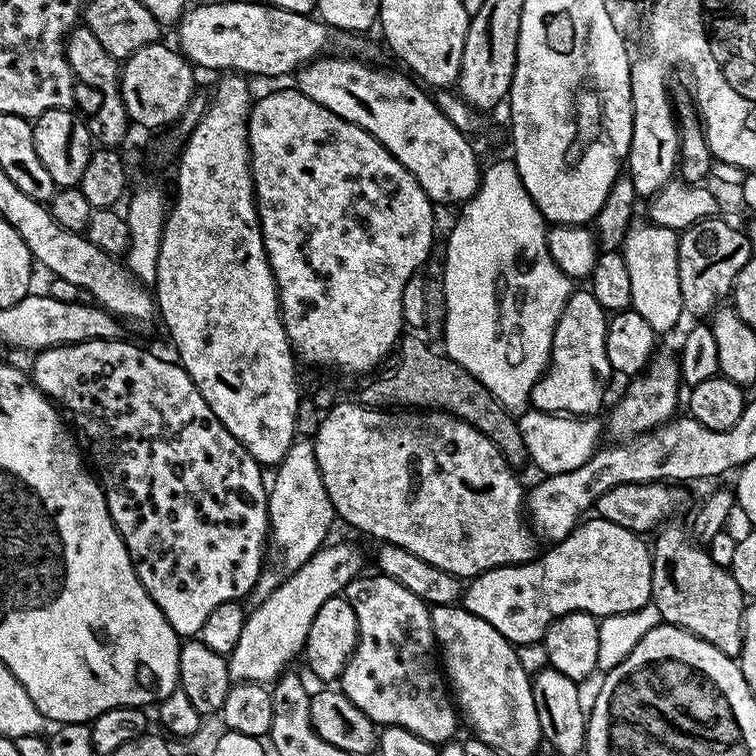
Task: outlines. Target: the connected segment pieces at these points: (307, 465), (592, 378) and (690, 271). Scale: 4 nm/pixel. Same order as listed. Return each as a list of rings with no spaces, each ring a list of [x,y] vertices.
[[[298,438],[290,446],[286,458],[275,469],[276,481],[268,488],[268,526],[271,543],[280,547],[280,556],[284,559],[284,572],[291,574],[299,570],[313,554],[325,547],[329,539],[328,531],[332,520],[337,519],[318,462],[314,454],[312,440]]]
[[[573,291],[556,323],[548,367],[532,391],[530,404],[535,411],[588,418],[602,408],[603,392],[613,374],[610,358],[606,358],[609,319],[592,291]]]
[[[720,219],[699,220],[679,233],[678,285],[684,310],[692,311],[699,318],[711,317],[717,305],[733,295],[742,266],[754,258],[754,245],[748,241],[747,231],[739,232],[734,225]]]

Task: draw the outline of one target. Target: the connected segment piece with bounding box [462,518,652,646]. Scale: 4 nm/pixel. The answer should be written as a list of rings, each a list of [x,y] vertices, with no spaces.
[[[585,519],[583,522],[577,524],[576,529],[566,539],[555,541],[549,547],[552,549],[545,556],[543,553],[537,555],[536,559],[530,561],[528,564],[507,564],[504,568],[492,568],[488,572],[483,572],[480,576],[471,577],[462,592],[462,607],[470,614],[474,614],[486,622],[490,622],[490,626],[494,626],[494,630],[498,630],[498,634],[502,634],[502,638],[506,638],[512,645],[521,646],[520,644],[539,645],[543,641],[544,635],[548,633],[548,627],[555,620],[560,620],[571,612],[588,612],[592,616],[603,618],[612,615],[622,615],[624,612],[638,611],[640,608],[647,606],[652,599],[652,554],[649,545],[647,543],[644,545],[640,541],[643,539],[637,533],[633,532],[631,528],[623,528],[609,520],[591,519]]]

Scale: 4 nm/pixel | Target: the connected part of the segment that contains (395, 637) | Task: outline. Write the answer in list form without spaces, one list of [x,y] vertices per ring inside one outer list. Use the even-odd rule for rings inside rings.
[[[361,574],[348,583],[347,591],[358,618],[358,642],[338,687],[373,724],[393,724],[431,744],[447,744],[457,735],[458,708],[438,663],[429,605],[418,594],[410,594],[394,577],[375,575]]]

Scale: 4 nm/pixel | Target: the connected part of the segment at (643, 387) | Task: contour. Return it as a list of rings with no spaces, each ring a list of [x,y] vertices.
[[[664,352],[655,355],[644,372],[629,383],[628,391],[623,398],[613,405],[609,411],[611,414],[608,424],[606,420],[606,432],[612,436],[611,439],[618,442],[635,439],[644,432],[659,428],[677,413],[675,410],[679,405],[678,394],[682,381],[679,363],[670,357],[672,356]]]

